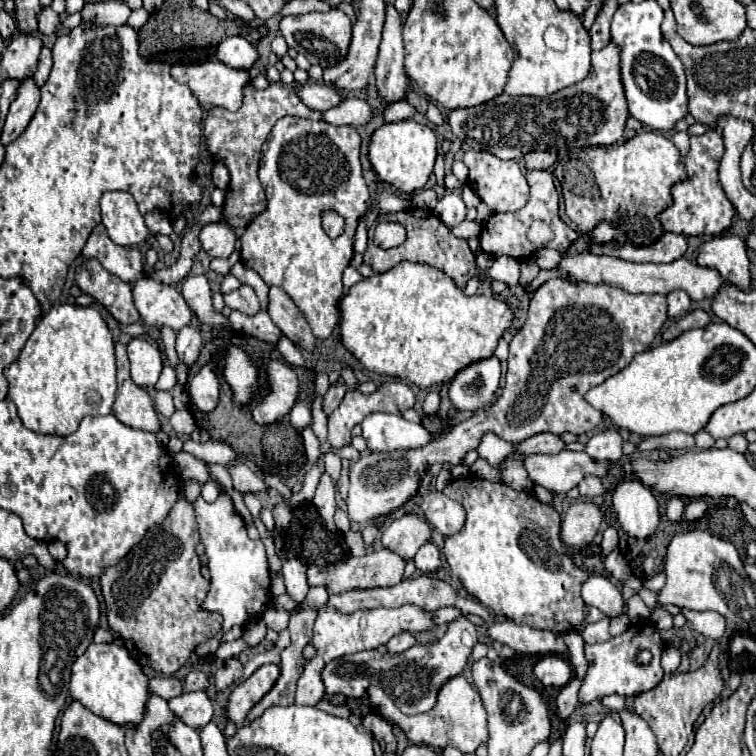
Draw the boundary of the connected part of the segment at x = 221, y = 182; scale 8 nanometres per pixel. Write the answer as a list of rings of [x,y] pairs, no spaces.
[[[215,164],[211,178],[213,178],[215,186],[217,186],[217,188],[221,188],[221,190],[225,190],[225,188],[227,188],[227,184],[229,184],[229,172],[227,172],[227,168],[225,168],[223,164]]]

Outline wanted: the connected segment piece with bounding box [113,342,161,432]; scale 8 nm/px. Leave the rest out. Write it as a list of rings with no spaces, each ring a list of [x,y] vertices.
[[[115,342],[115,358],[117,358],[117,400],[113,406],[113,414],[131,428],[159,432],[161,424],[153,400],[143,388],[139,388],[131,380],[127,350],[121,342]]]

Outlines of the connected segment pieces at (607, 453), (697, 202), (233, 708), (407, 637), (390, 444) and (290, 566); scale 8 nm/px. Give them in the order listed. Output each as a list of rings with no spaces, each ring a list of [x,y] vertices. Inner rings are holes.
[[[615,426],[597,432],[591,436],[591,440],[585,444],[585,452],[593,456],[595,460],[611,460],[617,462],[623,458],[623,438]]]
[[[709,130],[703,136],[691,136],[691,150],[685,156],[687,182],[675,184],[671,188],[673,204],[671,208],[665,208],[663,214],[659,214],[659,222],[667,232],[683,236],[703,236],[703,234],[707,236],[707,234],[721,234],[731,226],[735,208],[725,196],[721,182],[717,178],[717,168],[723,152],[725,152],[723,138],[717,130]]]
[[[265,664],[257,668],[245,682],[235,686],[227,700],[227,718],[235,726],[243,726],[247,712],[273,688],[275,680],[279,678],[279,666]]]
[[[399,632],[387,642],[387,650],[391,654],[399,654],[399,652],[405,652],[407,648],[411,648],[413,644],[415,644],[415,638],[411,632]]]
[[[375,412],[369,414],[363,422],[363,438],[371,452],[389,452],[389,450],[409,450],[425,446],[433,440],[433,436],[421,426],[407,422],[403,416]]]
[[[291,558],[283,562],[283,582],[287,594],[299,604],[309,590],[307,584],[306,565],[297,558]]]

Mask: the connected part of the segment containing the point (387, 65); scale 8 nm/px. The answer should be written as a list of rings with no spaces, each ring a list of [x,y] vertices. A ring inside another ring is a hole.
[[[387,4],[383,40],[379,46],[379,56],[375,64],[375,80],[385,102],[397,102],[405,96],[407,74],[403,68],[403,20],[393,4]]]

